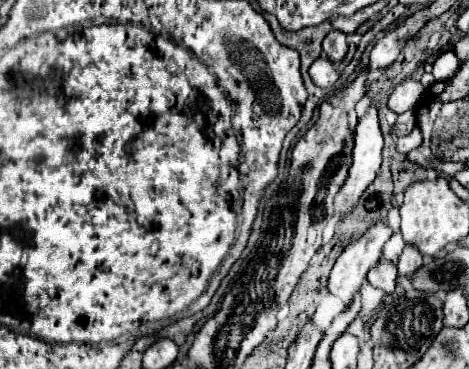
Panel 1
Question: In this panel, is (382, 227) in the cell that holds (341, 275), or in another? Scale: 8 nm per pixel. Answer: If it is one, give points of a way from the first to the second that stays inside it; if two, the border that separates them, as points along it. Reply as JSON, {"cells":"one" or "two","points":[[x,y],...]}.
{"cells":"one","points":[[352,267],[365,257]]}

